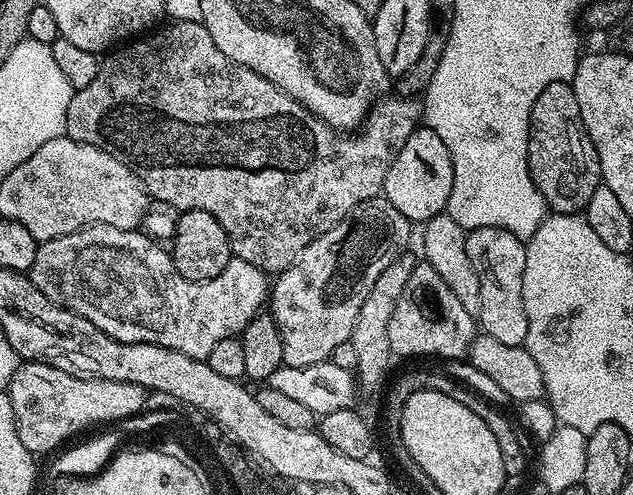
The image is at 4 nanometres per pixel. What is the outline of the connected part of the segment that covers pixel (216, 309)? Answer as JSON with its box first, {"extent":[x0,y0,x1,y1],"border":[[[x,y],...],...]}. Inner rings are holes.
{"extent":[30,222,270,360],"border":[[[97,222],[92,226],[83,226],[78,232],[70,232],[66,236],[58,236],[49,242],[39,243],[36,247],[36,255],[34,256],[30,277],[32,283],[50,301],[62,308],[70,308],[70,312],[78,312],[78,316],[86,316],[86,320],[90,320],[90,324],[94,324],[94,328],[102,328],[102,332],[114,340],[129,342],[130,344],[158,344],[162,348],[174,348],[174,352],[182,352],[182,356],[190,356],[191,358],[199,358],[201,360],[207,360],[210,356],[210,351],[220,341],[243,334],[246,324],[250,324],[250,320],[254,320],[256,315],[265,309],[266,303],[270,298],[269,275],[254,264],[246,264],[246,260],[233,256],[226,264],[226,268],[222,268],[222,272],[218,276],[214,276],[205,282],[191,282],[186,280],[186,276],[182,276],[178,272],[178,268],[172,262],[171,253],[156,239],[149,238],[147,234],[139,229],[123,230],[122,228],[114,228],[106,224],[98,224]]]}

